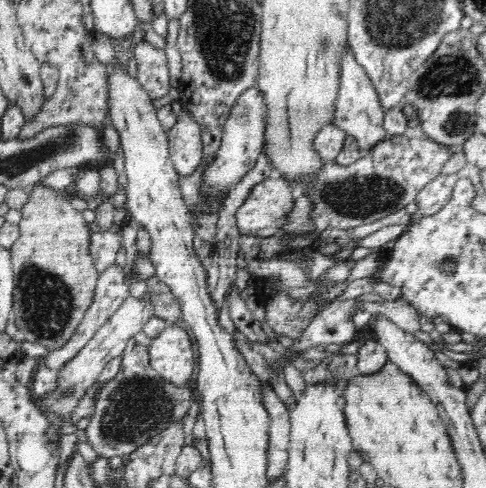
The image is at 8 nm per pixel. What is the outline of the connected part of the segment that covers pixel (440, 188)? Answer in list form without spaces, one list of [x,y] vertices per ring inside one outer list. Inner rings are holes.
[[[440,173],[417,194],[415,201],[418,205],[417,216],[430,216],[437,213],[453,196],[453,188],[460,180],[458,173]]]

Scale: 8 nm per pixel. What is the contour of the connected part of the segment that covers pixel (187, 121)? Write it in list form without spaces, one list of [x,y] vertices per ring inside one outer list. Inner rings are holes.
[[[182,107],[176,124],[167,131],[169,156],[179,176],[190,176],[203,159],[201,130],[194,117]]]

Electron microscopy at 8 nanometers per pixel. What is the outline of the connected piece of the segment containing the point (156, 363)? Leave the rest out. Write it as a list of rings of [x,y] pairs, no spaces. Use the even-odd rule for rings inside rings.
[[[168,325],[148,346],[152,368],[177,387],[192,385],[197,358],[192,342],[181,325]]]

